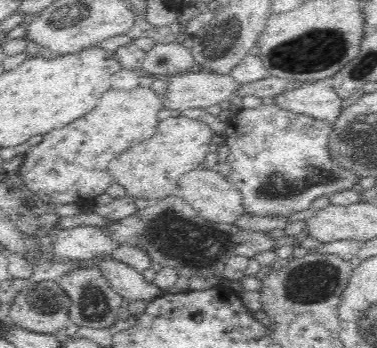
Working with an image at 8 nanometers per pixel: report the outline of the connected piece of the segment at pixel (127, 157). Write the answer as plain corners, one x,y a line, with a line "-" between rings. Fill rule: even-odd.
167,117
160,121
157,132
120,154
109,164
109,172
113,180
125,186
126,196
149,199
152,202
176,193
179,178
183,174
200,168
209,153
212,138
211,127
197,119
182,117

